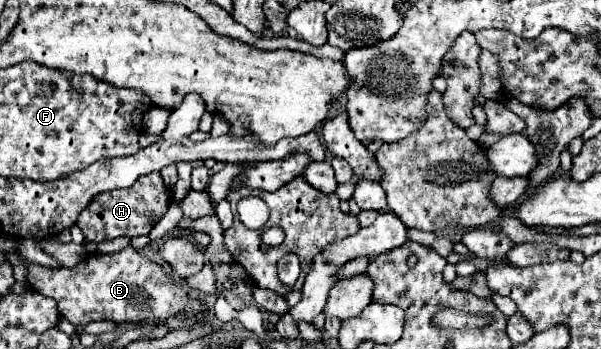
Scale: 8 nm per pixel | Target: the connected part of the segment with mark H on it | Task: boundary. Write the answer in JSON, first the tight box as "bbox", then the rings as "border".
{"bbox":[77,172,171,242],"border":[[[151,172],[137,178],[137,182],[125,190],[111,190],[97,194],[97,198],[93,198],[93,202],[89,202],[89,206],[79,214],[77,226],[83,230],[87,242],[101,242],[115,236],[135,238],[141,234],[149,234],[151,230],[149,216],[153,214],[161,218],[167,212],[169,202],[171,202],[171,190],[163,184],[159,172]]]}

